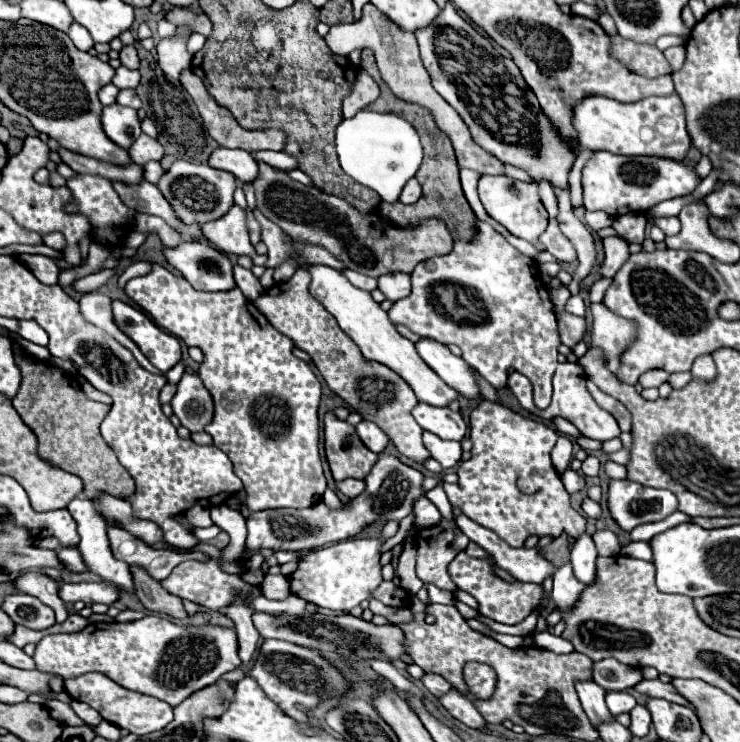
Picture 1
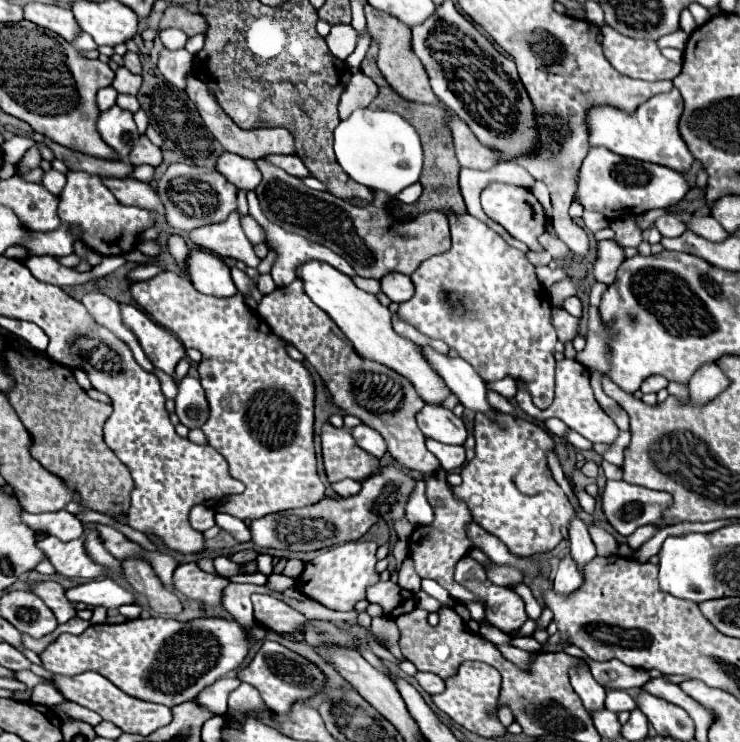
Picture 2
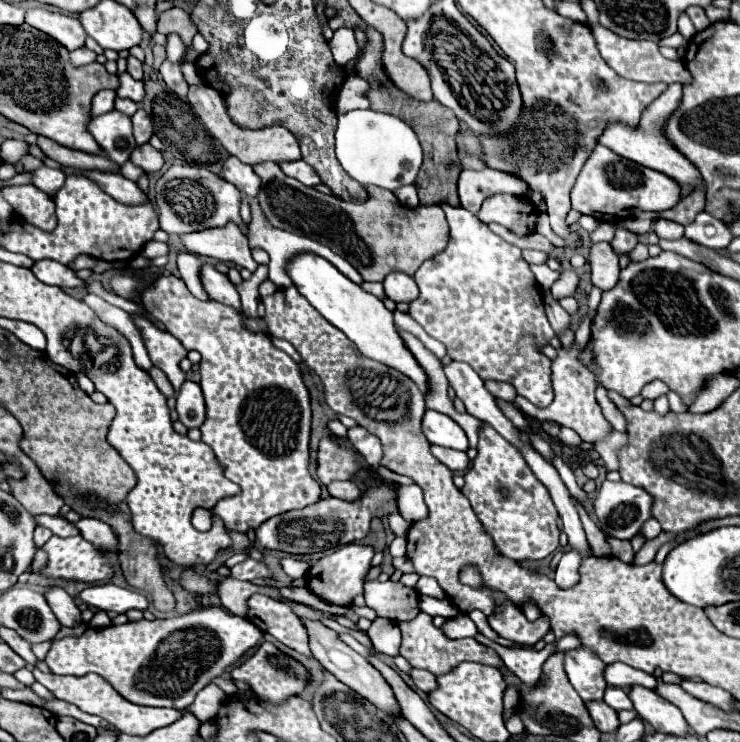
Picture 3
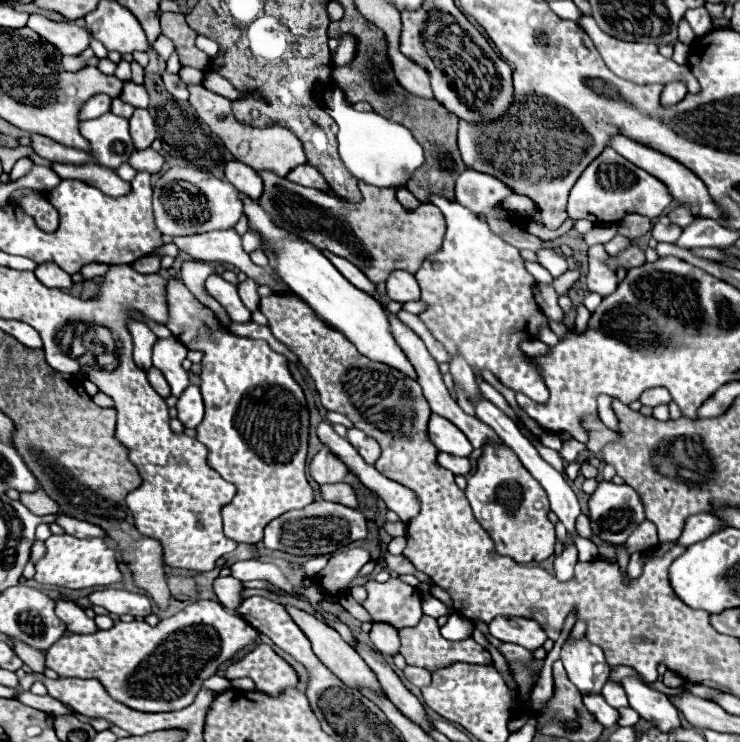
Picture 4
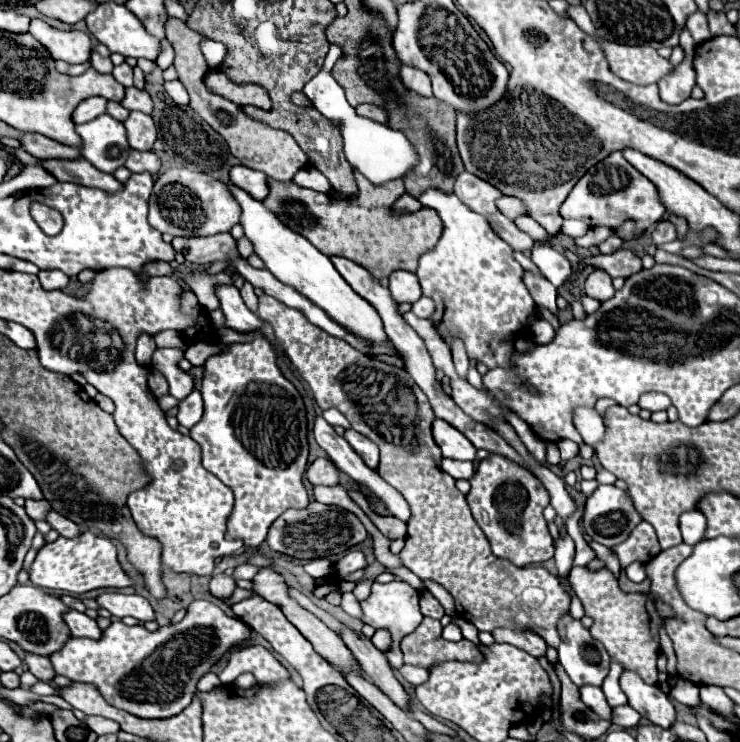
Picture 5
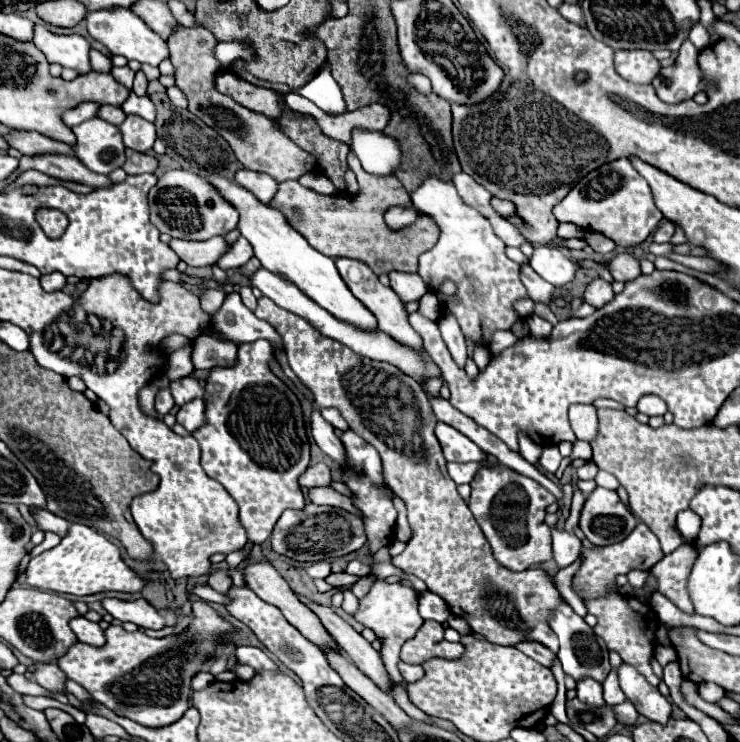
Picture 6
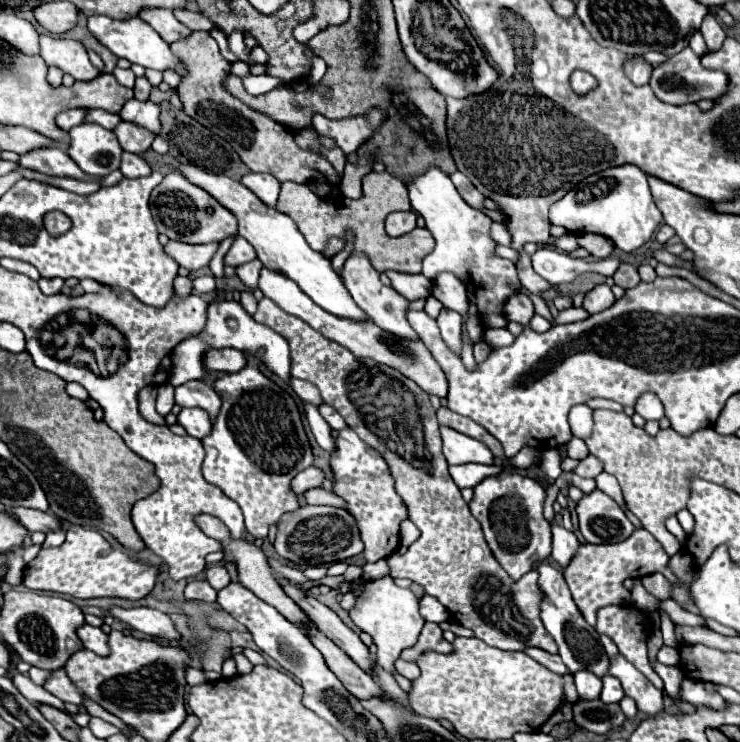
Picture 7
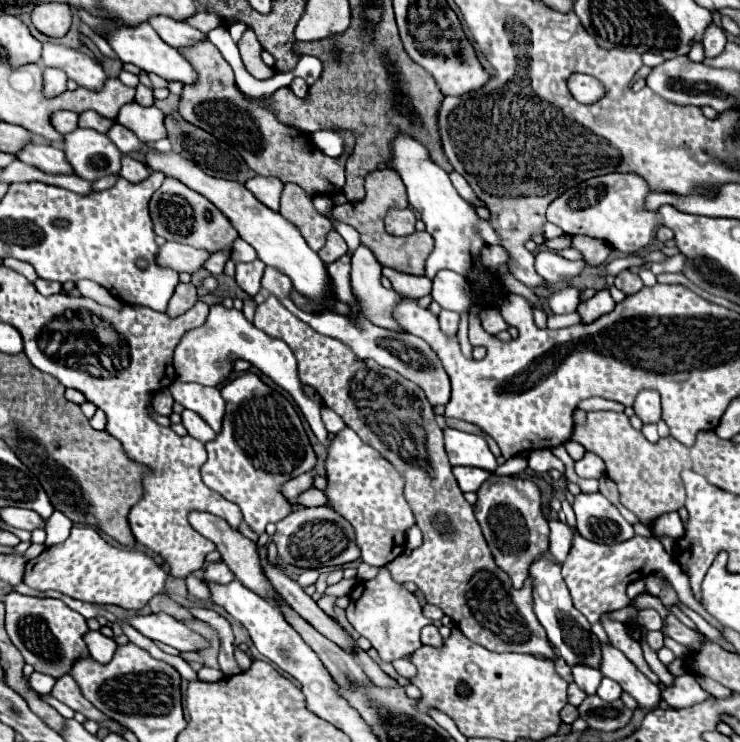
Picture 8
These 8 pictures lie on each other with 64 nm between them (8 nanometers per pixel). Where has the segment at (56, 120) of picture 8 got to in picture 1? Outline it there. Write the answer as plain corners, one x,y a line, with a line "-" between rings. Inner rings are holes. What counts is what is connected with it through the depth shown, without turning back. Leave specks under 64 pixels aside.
110,82
110,84
106,84
106,86
102,86
102,90
100,90
100,102
104,104
104,106
108,106
108,104
114,104
116,102
116,96
118,96
118,88

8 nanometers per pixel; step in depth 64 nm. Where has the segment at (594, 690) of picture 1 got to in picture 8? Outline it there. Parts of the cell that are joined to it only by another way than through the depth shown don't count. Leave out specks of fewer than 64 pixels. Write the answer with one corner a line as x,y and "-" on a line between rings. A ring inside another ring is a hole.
536,560
530,566
530,576
534,578
534,612
540,620
540,624
544,626
548,640
556,646
558,654
570,664
584,664
590,668
600,668
600,640
596,638
596,634
590,630
588,620
574,608
570,592
562,580
560,574
560,564
554,560

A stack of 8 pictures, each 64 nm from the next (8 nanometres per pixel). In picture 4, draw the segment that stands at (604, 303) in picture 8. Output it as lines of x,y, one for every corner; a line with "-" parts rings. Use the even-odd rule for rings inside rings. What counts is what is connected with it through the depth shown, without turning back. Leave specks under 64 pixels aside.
590,246
588,250
588,288
590,292
598,292
600,296
608,296
618,286
616,272
608,266
608,252
604,252
604,246

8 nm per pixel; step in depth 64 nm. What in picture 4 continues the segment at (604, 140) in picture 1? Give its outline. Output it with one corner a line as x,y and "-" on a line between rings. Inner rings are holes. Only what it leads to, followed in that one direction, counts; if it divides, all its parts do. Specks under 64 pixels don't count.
670,82
664,86
660,102
662,102
662,106
674,106
686,96
686,92
688,92
688,88
682,82
-
616,134
616,136
610,136
608,140
608,146
614,148
620,156
624,156
626,160
630,160
632,164
636,164
638,168
644,168
646,172
650,172
652,176
660,178
668,188
670,188
670,194
674,198
674,202
678,204
690,204
692,206
692,212
694,216
706,216
706,218
714,218
718,220
720,224
724,224
722,220
722,212
718,210
718,206
714,204
714,200
710,198
704,182
690,170
690,168
684,168
684,164
680,164
678,160
672,160
670,156
664,156
662,152
656,152
654,148
648,148
646,144
640,144
638,140
632,140
624,134

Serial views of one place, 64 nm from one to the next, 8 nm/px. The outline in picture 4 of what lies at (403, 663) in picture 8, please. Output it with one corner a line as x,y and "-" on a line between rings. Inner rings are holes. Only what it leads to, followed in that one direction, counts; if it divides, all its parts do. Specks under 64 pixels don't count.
406,666
404,668
404,676
418,688
424,688
424,686
428,686
432,682
432,674
428,670
416,668
416,666

